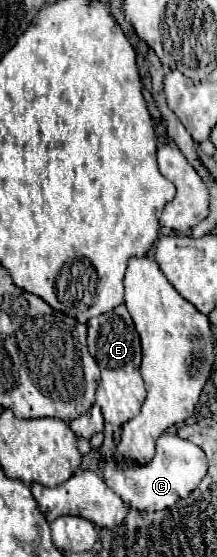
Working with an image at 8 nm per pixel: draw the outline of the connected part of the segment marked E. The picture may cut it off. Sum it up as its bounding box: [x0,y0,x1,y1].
[87,305,145,425]

